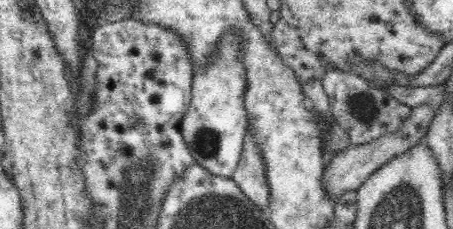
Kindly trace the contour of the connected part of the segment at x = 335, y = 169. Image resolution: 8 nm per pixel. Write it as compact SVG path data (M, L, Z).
M422 103L418 107L412 107L410 115L404 119L396 131L382 135L368 144L354 145L351 143L344 151L337 152L324 169L327 197L336 200L345 191L357 190L381 165L416 145L427 134L434 113L435 110L431 103Z

